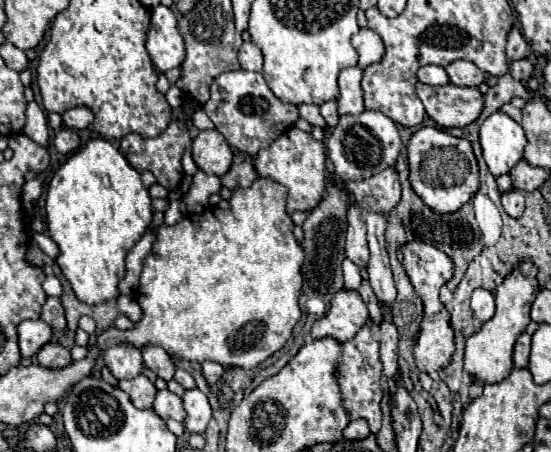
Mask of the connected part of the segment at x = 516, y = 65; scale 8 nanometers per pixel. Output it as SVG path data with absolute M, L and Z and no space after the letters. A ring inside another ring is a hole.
M520 58L520 60L512 60L510 62L510 76L514 80L518 80L518 82L530 80L532 70L534 70L534 64L528 58Z

